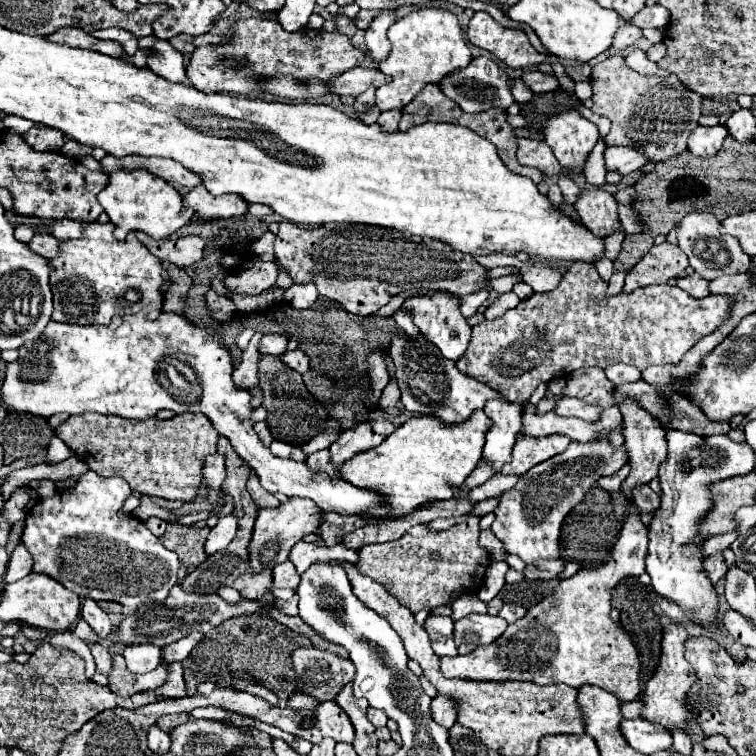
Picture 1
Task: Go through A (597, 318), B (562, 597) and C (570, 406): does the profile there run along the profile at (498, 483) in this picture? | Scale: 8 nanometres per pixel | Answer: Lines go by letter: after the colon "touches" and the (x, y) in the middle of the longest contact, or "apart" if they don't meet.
A: apart
B: apart
C: apart

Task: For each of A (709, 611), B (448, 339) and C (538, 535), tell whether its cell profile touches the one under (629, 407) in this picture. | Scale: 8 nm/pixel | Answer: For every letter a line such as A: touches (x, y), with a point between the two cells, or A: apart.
A: touches (666, 452)
B: apart
C: touches (626, 453)

